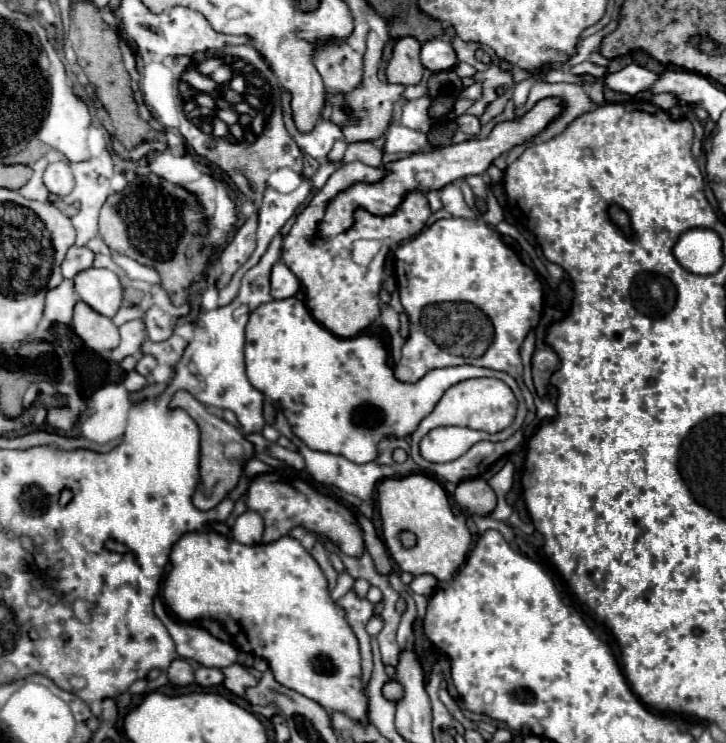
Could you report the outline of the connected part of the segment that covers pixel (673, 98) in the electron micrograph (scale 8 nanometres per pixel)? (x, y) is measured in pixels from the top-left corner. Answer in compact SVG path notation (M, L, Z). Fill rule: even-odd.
M658 93L658 95L654 95L652 97L652 103L654 105L658 105L660 109L664 109L664 111L668 111L668 109L672 109L672 107L678 107L678 95L674 95L674 93Z

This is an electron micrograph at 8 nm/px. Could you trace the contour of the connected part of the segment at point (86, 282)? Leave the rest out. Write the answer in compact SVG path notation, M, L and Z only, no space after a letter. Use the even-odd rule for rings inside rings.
M90 267L74 277L78 297L106 317L114 317L122 305L122 285L114 271Z

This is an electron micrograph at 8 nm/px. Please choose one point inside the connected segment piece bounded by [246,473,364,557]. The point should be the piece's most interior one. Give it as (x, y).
(284, 503)

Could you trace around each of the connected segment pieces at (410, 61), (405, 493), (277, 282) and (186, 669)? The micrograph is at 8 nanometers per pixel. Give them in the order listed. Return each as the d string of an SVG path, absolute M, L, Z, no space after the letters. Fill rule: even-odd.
M402 37L394 45L394 57L388 63L386 77L390 83L416 85L422 79L424 67L420 63L422 43L414 37Z
M422 473L384 479L378 485L378 507L380 507L386 547L394 557L394 561L400 565L400 569L410 571L412 575L430 573L438 581L450 581L456 577L458 569L468 559L474 539L466 527L466 519L456 517L452 513L448 505L448 495L444 491L438 493L438 485L440 485L438 481ZM402 529L408 529L416 535L418 543L414 549L404 549L400 545L398 533Z
M278 261L272 269L272 297L288 299L288 297L294 297L298 289L300 289L298 277L282 261Z
M176 659L168 667L168 679L174 685L190 685L194 681L194 669L186 659Z

